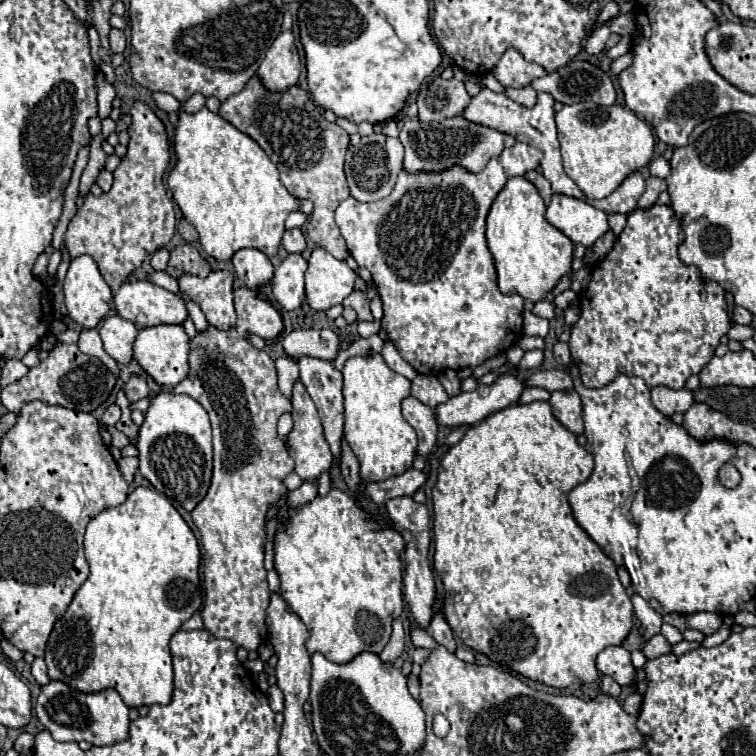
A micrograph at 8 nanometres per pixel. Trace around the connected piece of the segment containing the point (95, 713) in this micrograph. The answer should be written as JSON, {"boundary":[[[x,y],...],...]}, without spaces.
{"boundary":[[[53,680],[41,688],[35,712],[39,722],[59,742],[87,740],[93,746],[105,746],[129,738],[129,708],[123,704],[121,696],[111,688],[97,694],[81,694],[73,688],[67,688],[67,684],[59,684]]]}

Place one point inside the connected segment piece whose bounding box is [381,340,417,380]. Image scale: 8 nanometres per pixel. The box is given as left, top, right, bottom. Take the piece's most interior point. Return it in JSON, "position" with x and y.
{"position":[392,358]}

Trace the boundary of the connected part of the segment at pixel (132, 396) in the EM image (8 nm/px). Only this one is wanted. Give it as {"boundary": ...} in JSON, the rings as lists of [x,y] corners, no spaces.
{"boundary":[[[131,376],[131,380],[125,384],[125,394],[131,402],[137,402],[149,394],[149,388],[145,384],[145,378],[141,376]]]}

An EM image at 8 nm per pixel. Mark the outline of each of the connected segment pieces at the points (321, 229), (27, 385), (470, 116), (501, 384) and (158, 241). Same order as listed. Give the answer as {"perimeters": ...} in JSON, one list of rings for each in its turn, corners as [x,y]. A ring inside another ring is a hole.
{"perimeters":[[[[253,76],[241,92],[229,96],[221,104],[219,114],[237,130],[249,134],[267,152],[271,162],[281,172],[283,186],[295,198],[307,198],[315,204],[315,210],[307,222],[307,236],[335,258],[345,260],[347,246],[333,216],[335,208],[351,196],[343,172],[349,134],[337,124],[327,122],[309,94],[299,86],[287,88],[287,92],[283,92],[279,98],[279,92],[269,92],[257,76]]],[[[59,344],[51,350],[47,360],[31,368],[21,380],[1,390],[1,404],[15,414],[19,414],[23,404],[33,400],[41,400],[45,404],[63,406],[79,412],[93,412],[99,404],[107,400],[115,386],[115,380],[117,378],[107,370],[107,366],[99,358],[81,354],[77,344]]],[[[472,76],[471,80],[480,84],[481,92],[477,96],[471,98],[471,104],[465,108],[465,112],[461,114],[463,118],[475,122],[475,124],[483,124],[483,126],[489,126],[489,128],[495,128],[499,132],[505,132],[513,138],[517,138],[519,142],[525,142],[525,144],[531,144],[535,148],[541,148],[543,152],[543,160],[541,160],[541,168],[543,168],[543,176],[551,182],[553,186],[553,192],[563,192],[567,196],[575,196],[575,198],[585,198],[581,194],[581,190],[577,188],[577,184],[565,174],[563,166],[561,166],[561,154],[559,154],[559,140],[557,140],[557,128],[555,128],[555,120],[553,120],[553,100],[551,96],[547,96],[545,92],[539,94],[539,100],[533,108],[525,108],[517,102],[513,102],[511,98],[507,98],[505,94],[497,94],[493,90],[489,90],[485,86],[481,78],[478,76]]],[[[503,374],[491,386],[479,386],[473,392],[461,392],[435,406],[435,418],[443,426],[477,424],[489,414],[515,404],[525,390],[523,380]]],[[[141,100],[133,104],[131,116],[133,122],[127,128],[127,154],[115,170],[113,188],[101,196],[87,194],[63,240],[69,246],[71,258],[81,254],[95,258],[113,292],[117,292],[119,286],[127,280],[129,272],[139,268],[149,254],[163,248],[175,232],[173,202],[167,198],[167,190],[163,186],[163,174],[171,160],[165,124],[157,118],[151,106]]]]}

